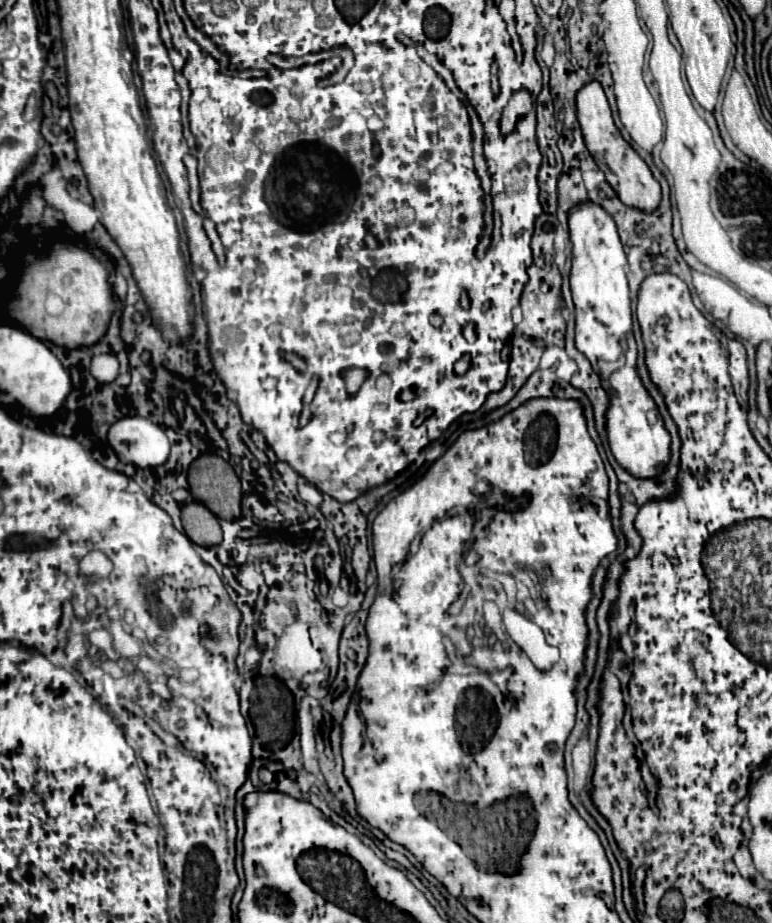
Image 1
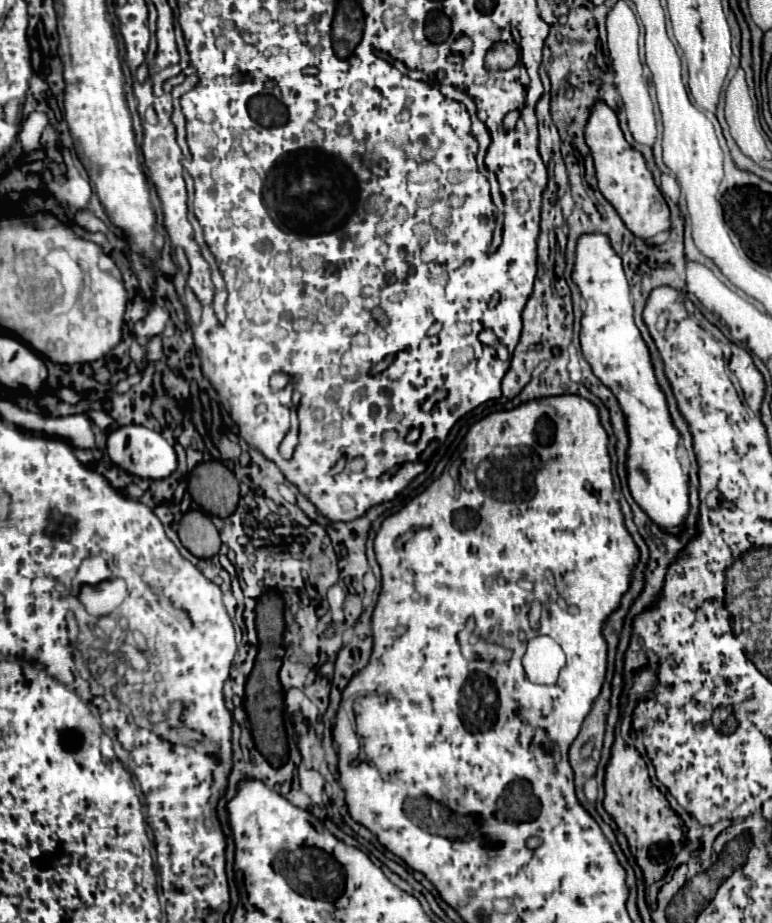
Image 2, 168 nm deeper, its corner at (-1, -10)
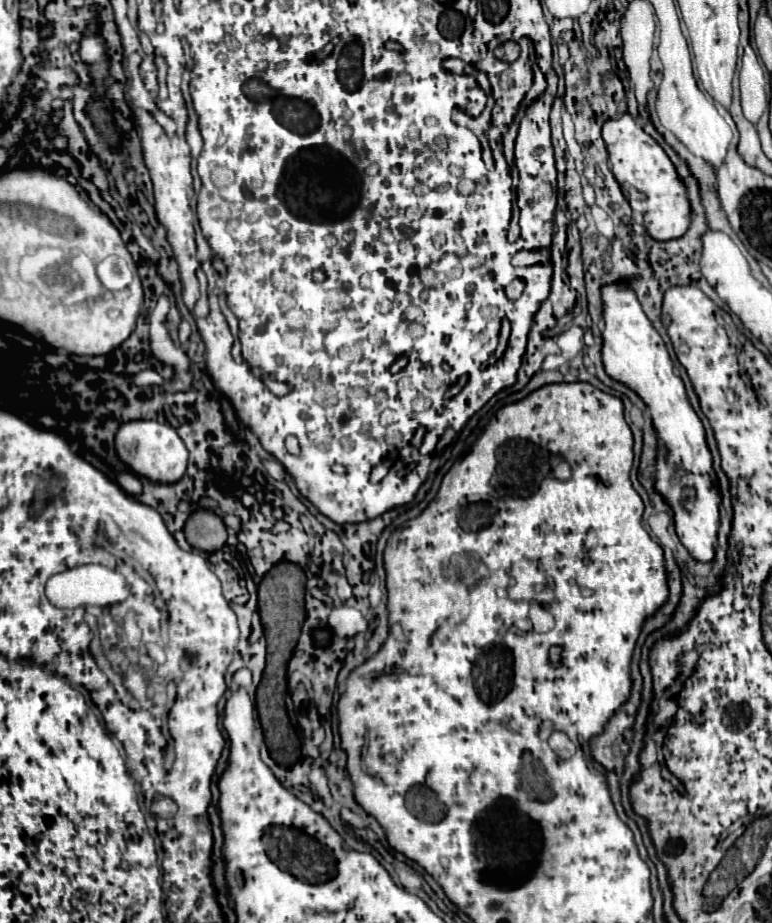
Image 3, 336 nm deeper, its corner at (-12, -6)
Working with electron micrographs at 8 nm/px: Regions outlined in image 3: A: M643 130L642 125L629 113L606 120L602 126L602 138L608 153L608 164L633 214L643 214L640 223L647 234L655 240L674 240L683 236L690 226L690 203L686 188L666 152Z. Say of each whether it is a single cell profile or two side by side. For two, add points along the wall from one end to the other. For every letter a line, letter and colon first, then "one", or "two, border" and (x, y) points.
A: one

